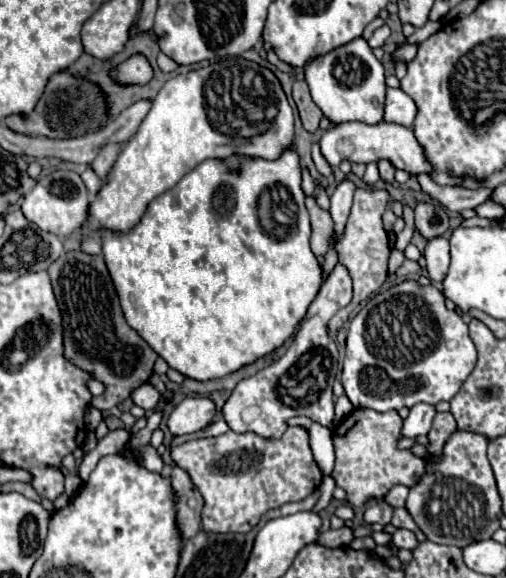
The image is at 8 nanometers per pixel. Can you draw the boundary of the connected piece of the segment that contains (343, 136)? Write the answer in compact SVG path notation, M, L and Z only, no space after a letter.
M343 122L343 124L333 124L333 128L325 130L325 134L319 140L321 154L325 157L331 167L338 167L341 160L349 162L377 162L381 158L387 158L395 168L407 170L409 174L419 174L425 172L429 174L433 168L425 158L423 148L415 140L411 128L397 126L397 124L363 124L363 122Z

